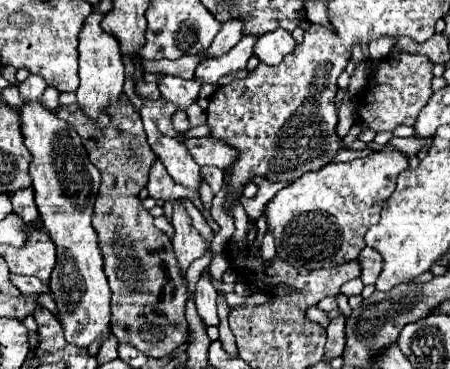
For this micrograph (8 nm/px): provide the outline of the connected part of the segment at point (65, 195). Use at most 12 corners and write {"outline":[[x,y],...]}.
{"outline":[[18,84],[36,206],[66,342],[110,338],[90,224],[100,172],[72,124]]}

